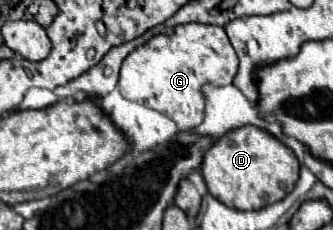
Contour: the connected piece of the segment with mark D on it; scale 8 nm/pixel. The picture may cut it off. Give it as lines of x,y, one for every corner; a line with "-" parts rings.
246,125
222,135
216,145
204,155
202,177
214,199
220,199
226,207
236,207
238,211
256,211
266,205
282,201
292,193
298,181
300,163
294,153
268,133

